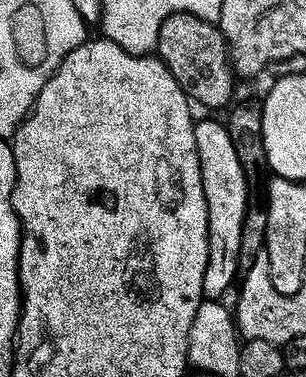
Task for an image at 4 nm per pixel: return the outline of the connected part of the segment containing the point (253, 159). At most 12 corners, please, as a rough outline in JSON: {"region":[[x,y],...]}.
{"region":[[264,103],[231,107],[226,125],[252,189],[240,274],[265,253],[270,167]]}

